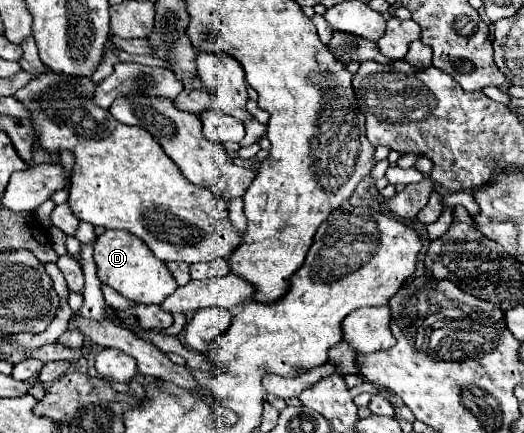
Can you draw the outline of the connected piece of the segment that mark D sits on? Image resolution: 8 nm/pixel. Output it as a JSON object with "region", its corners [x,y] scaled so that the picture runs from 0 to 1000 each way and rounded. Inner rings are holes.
{"region":[[[208,529],[193,547],[185,547],[177,598],[185,607],[185,635],[189,635],[193,654],[216,663],[219,672],[239,681],[254,700],[303,704],[323,681],[330,681],[330,672],[342,663],[334,654],[330,635],[323,630],[323,621],[315,617],[315,607],[307,607],[307,598],[300,598],[284,580],[284,570],[277,570],[277,561],[269,561],[269,552],[261,552],[258,543],[246,543],[242,533]]]}

